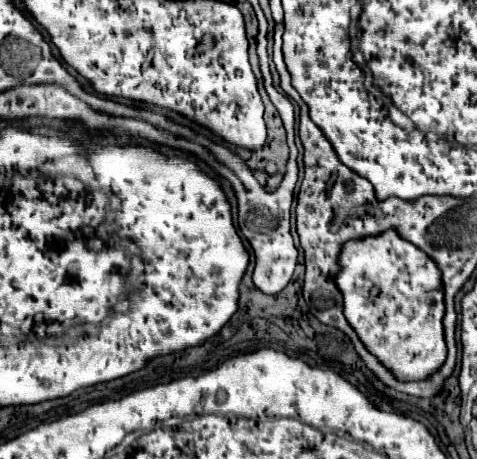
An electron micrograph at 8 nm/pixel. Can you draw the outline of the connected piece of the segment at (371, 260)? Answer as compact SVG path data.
M386 231L380 237L368 237L364 241L344 245L340 263L344 269L336 279L336 285L344 293L344 315L368 351L374 353L388 369L392 369L398 379L424 379L434 373L446 359L442 329L444 291L440 289L440 271L436 269L436 263L424 257L424 253L412 243L400 239L396 231Z

